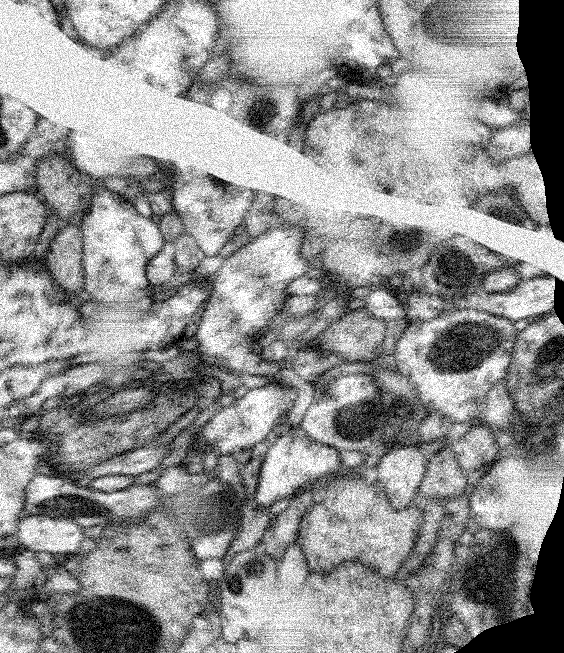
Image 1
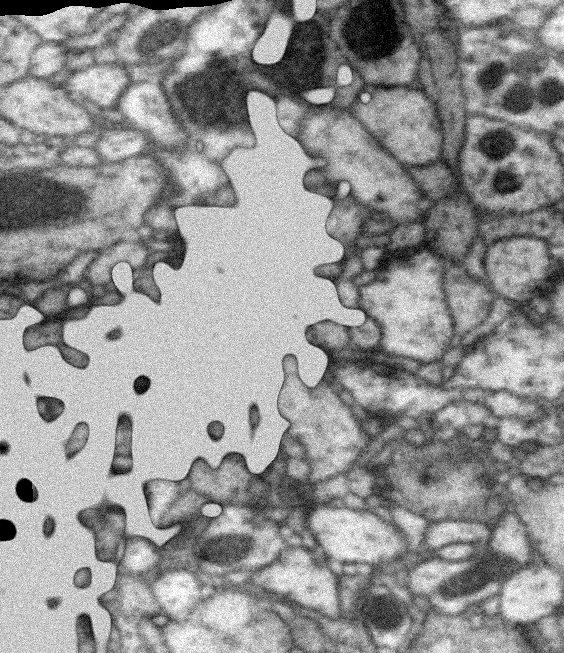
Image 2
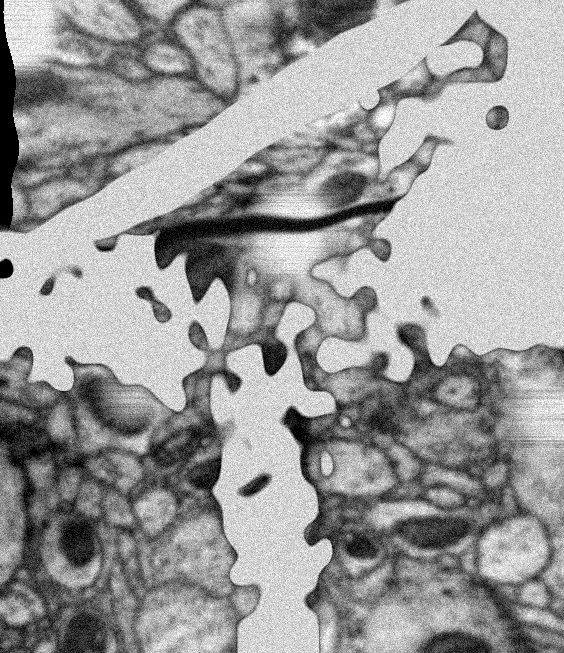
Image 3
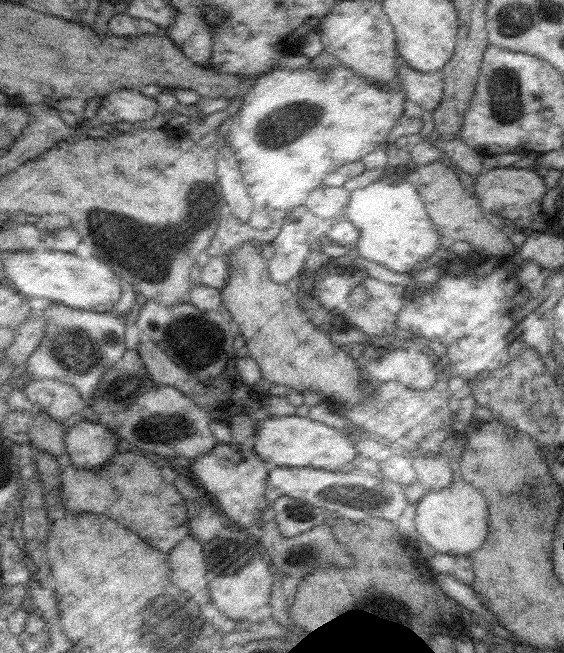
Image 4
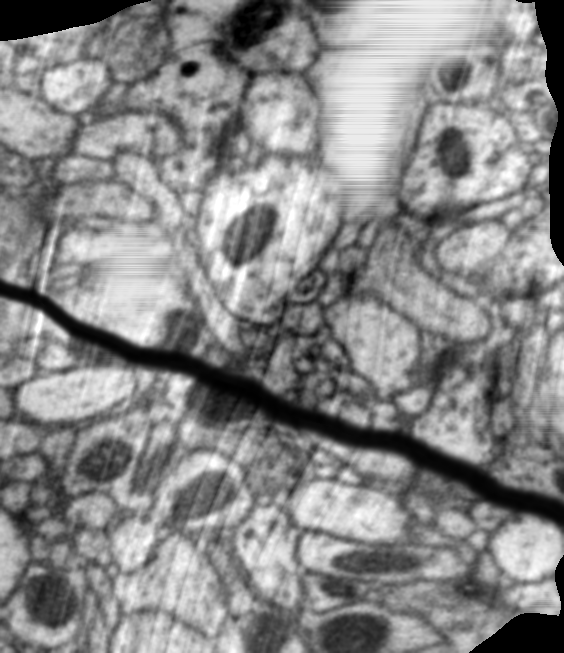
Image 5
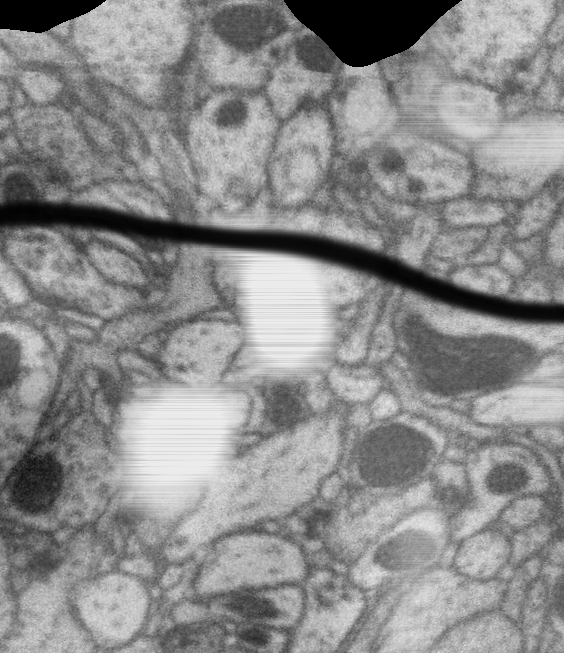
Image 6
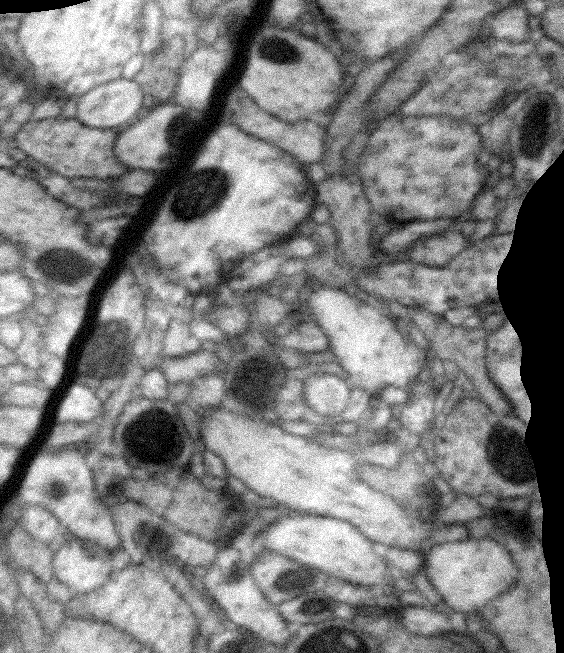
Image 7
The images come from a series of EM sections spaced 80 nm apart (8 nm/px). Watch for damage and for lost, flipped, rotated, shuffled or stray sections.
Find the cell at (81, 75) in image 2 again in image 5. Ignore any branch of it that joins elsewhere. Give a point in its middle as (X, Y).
(75, 88)

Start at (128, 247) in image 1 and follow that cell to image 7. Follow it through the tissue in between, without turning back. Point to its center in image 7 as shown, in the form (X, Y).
(373, 350)

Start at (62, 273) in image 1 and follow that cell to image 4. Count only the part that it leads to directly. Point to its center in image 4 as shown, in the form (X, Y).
(454, 211)

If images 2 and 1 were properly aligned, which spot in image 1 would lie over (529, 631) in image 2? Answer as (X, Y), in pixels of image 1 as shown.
(53, 561)

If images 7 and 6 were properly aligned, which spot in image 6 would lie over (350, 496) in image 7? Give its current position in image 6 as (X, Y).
(211, 509)

